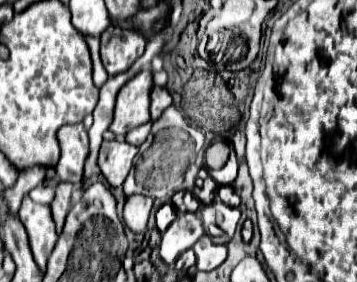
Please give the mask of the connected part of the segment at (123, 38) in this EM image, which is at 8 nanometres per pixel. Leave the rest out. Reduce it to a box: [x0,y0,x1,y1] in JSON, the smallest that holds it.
[101,25,145,75]

